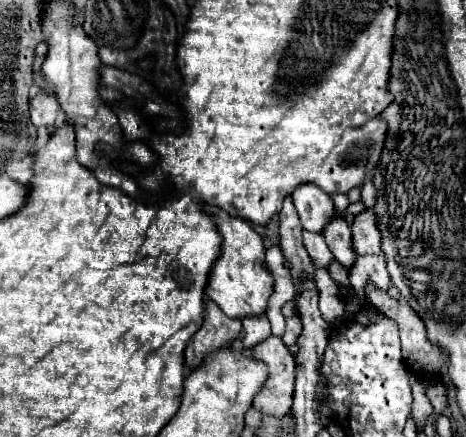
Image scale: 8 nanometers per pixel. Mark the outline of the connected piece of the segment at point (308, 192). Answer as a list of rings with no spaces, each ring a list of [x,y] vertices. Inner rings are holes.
[[[302,186],[292,194],[296,212],[300,216],[300,224],[304,230],[322,234],[326,224],[330,222],[330,218],[334,216],[334,204],[332,198],[318,190],[316,186]]]

